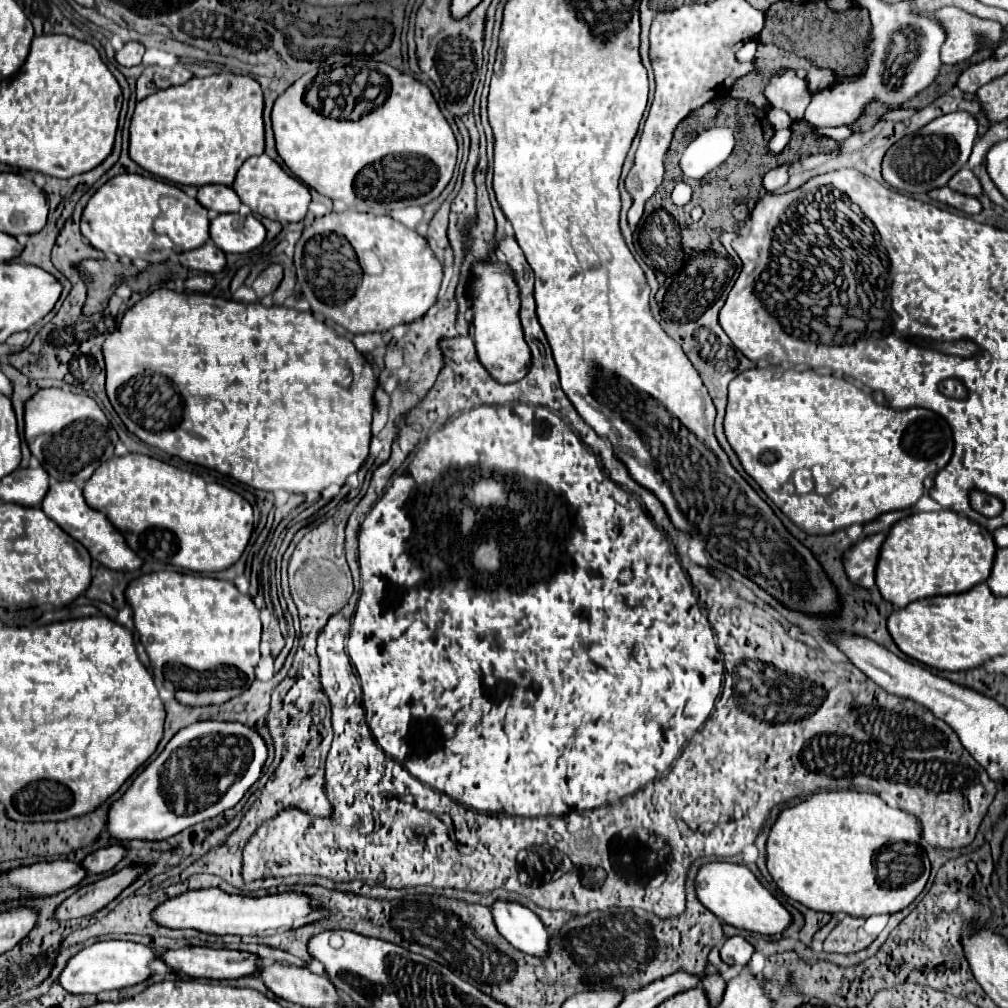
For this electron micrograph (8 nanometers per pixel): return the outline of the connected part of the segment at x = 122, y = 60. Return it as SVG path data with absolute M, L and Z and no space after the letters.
M129 41L125 43L125 47L121 51L115 53L115 59L119 65L123 67L135 67L141 63L141 57L145 53L145 47L141 43L135 43L135 41Z

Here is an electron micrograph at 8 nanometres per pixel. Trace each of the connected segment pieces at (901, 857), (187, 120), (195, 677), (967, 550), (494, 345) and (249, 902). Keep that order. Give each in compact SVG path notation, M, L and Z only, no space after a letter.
M819 791L813 797L809 797L807 801L783 809L775 821L775 825L771 827L769 839L767 839L767 869L773 875L773 879L777 881L777 885L781 887L781 891L785 895L789 895L791 899L817 909L817 911L825 911L825 913L847 913L847 915L855 915L855 917L869 917L869 915L881 915L881 913L895 913L905 909L907 905L911 905L915 901L915 897L923 891L927 879L929 879L929 857L921 847L921 823L915 815L907 815L907 811L901 809L893 809L889 807L883 799L879 799L879 795L875 793L865 793L865 791Z
M215 73L157 91L137 103L131 119L129 155L153 175L183 183L233 185L245 159L265 151L263 91L249 75Z
M163 570L133 579L125 591L125 597L133 607L135 629L149 655L155 679L167 683L181 703L225 703L255 681L255 667L259 663L261 645L259 609L255 607L251 597L241 594L231 581Z
M947 509L913 513L895 523L883 543L875 577L877 587L883 599L895 607L937 595L965 593L989 579L995 551L993 535L963 515Z
M475 263L471 281L473 299L473 327L475 327L475 347L479 361L487 367L489 375L497 383L517 383L521 381L531 363L529 345L523 339L523 329L519 321L519 289L513 277L505 275L495 263Z
M203 889L203 891L187 891L173 899L167 899L153 911L153 919L169 929L197 929L203 933L215 935L253 935L263 931L277 931L277 929L295 929L303 925L309 917L313 917L317 909L309 897L299 893L281 893L261 899L251 897L237 897L227 895L221 889Z

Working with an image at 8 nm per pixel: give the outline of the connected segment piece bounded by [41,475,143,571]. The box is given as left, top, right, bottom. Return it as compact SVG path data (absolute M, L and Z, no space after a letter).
M49 475L49 488L51 486L51 489L47 491L47 495L43 499L43 507L41 507L45 511L45 515L49 519L53 519L73 539L83 543L87 547L87 551L91 553L91 557L93 557L93 553L97 553L95 557L99 557L99 563L103 567L109 567L113 571L135 571L135 569L139 569L143 565L143 559L139 555L135 555L135 551L131 551L131 547L125 543L125 537L113 527L113 523L109 523L109 519L101 511L97 511L85 503L83 489L77 487L75 483L69 483L69 481L58 482L60 482L59 479L53 479Z

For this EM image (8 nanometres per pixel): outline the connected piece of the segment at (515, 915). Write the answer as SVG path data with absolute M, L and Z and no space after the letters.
M497 901L491 909L499 933L519 951L545 959L551 937L541 919L523 905Z

